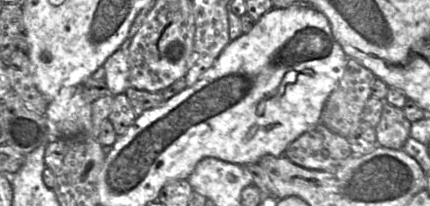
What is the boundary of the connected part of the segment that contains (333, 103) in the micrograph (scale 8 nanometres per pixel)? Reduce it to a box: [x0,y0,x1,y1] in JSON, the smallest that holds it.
[321,58,375,138]

